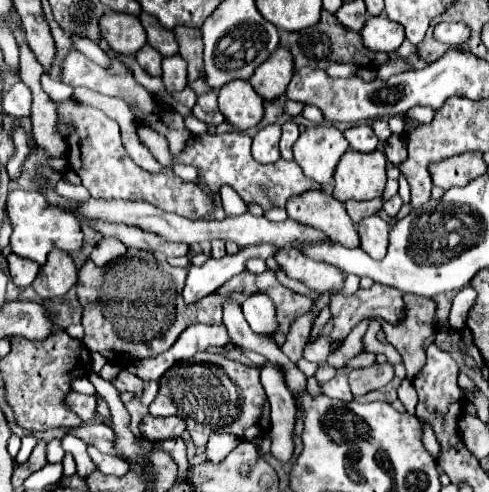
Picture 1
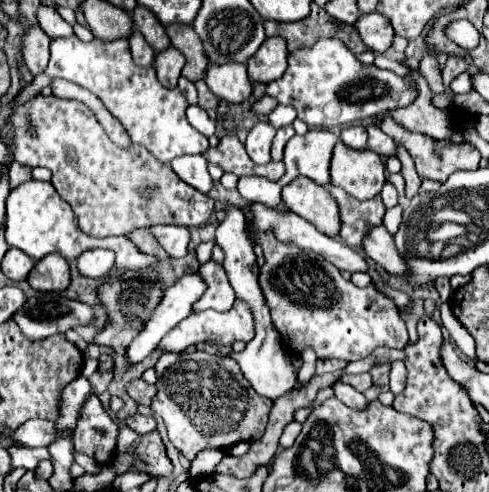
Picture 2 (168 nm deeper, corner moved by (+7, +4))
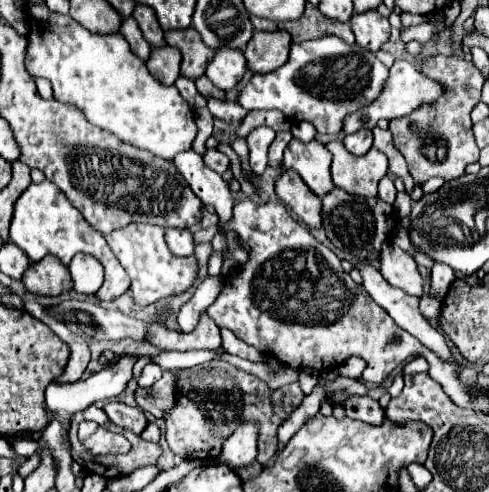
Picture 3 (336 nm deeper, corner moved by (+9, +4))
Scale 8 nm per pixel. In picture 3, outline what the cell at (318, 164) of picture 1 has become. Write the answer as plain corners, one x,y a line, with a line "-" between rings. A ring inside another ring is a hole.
293,138
285,148
283,168
297,170
303,182
317,196
325,196
333,188
329,166
331,166
331,152
327,152
327,148
317,140
311,140
305,144

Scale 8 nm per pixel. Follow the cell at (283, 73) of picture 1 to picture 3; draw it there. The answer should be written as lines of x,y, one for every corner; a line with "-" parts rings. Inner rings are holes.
255,30
251,42
247,42
245,48
245,58
247,58
247,68
251,72
273,72
281,68
287,62
291,48
291,36
285,30
275,30
275,32
261,32

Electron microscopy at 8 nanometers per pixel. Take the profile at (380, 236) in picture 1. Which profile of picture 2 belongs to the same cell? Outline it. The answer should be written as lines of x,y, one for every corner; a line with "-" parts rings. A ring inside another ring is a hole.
371,226
363,238
363,250
365,254
379,264
381,268
385,268
389,274
393,276
403,276
405,274
405,260
401,260
395,244
393,244
393,236
387,232
385,226

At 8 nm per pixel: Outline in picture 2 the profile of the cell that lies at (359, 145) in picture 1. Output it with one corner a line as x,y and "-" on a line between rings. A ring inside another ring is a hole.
363,124
347,126
347,128
341,130
341,140
343,140
349,148
363,150
363,148
367,148
367,130
365,130

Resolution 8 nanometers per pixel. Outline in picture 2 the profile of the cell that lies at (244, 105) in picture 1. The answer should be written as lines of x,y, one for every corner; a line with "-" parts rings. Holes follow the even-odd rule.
243,64
209,66
205,72
205,82
209,90
229,104
241,104
251,96
251,82
247,78
247,68

